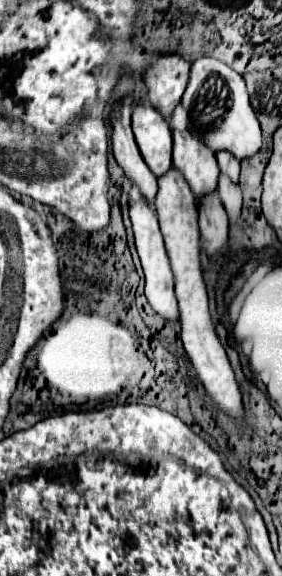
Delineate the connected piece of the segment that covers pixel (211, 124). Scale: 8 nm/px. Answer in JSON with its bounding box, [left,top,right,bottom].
[183,58,263,160]

